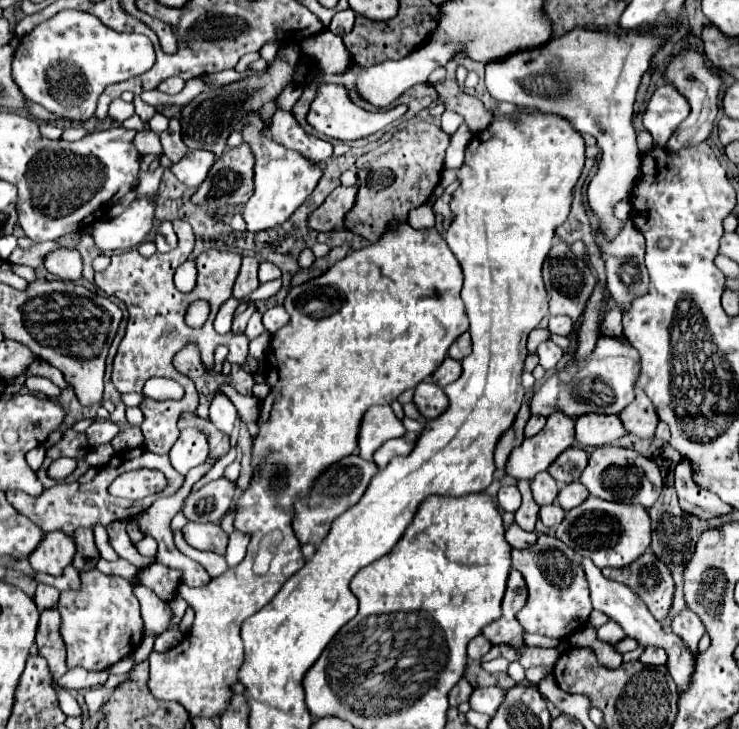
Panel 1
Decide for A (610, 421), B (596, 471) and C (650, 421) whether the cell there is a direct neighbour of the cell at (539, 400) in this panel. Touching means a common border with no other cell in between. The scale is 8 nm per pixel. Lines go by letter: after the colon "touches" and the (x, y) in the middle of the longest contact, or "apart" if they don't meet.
A: touches (595, 413)
B: apart
C: touches (630, 402)

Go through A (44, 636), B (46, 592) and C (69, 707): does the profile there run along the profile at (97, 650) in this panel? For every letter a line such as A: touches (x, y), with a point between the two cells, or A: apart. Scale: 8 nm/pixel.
A: touches (62, 638)
B: touches (58, 599)
C: apart

